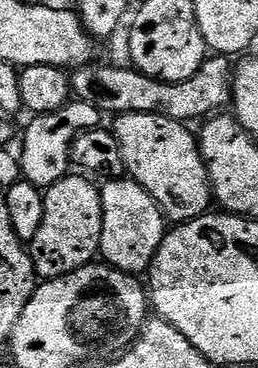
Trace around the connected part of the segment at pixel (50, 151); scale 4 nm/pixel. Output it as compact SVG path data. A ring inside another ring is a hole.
M72 99L62 105L57 111L40 113L30 118L27 130L22 130L23 150L18 150L17 156L22 173L22 180L33 183L38 189L46 190L53 183L68 176L72 172L71 144L79 134L98 129L101 125L101 114L97 107L89 103Z

